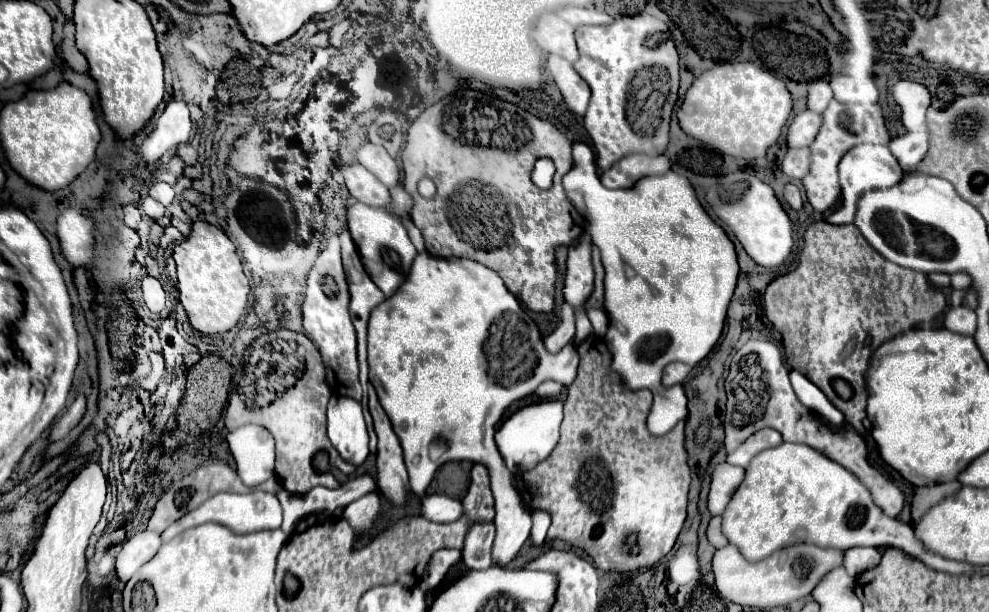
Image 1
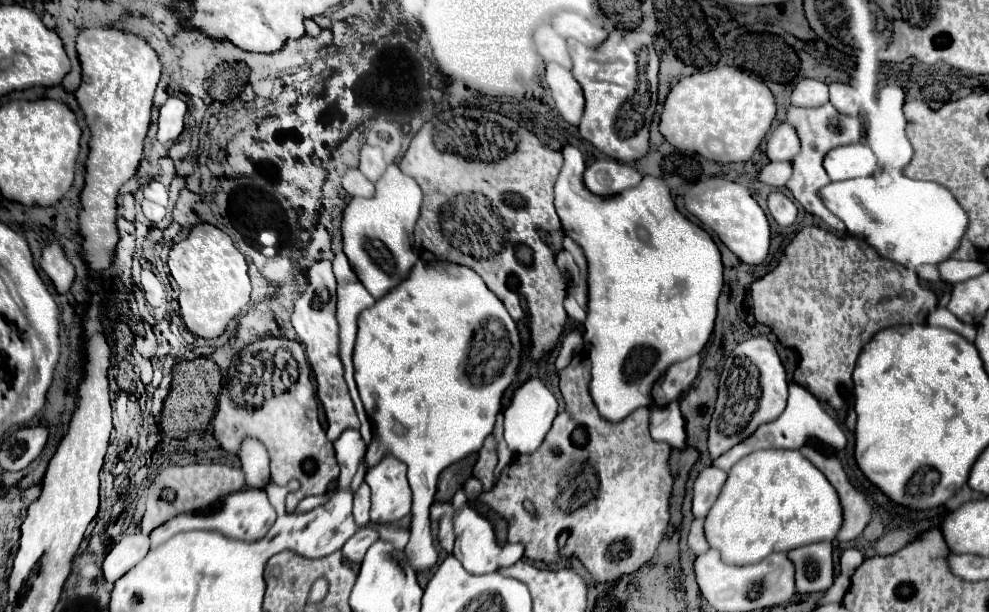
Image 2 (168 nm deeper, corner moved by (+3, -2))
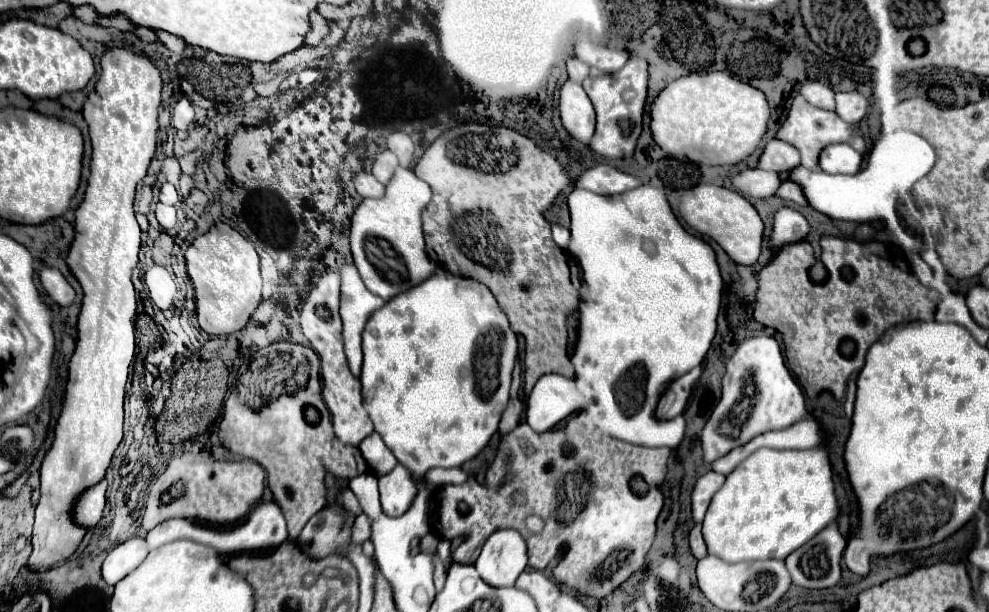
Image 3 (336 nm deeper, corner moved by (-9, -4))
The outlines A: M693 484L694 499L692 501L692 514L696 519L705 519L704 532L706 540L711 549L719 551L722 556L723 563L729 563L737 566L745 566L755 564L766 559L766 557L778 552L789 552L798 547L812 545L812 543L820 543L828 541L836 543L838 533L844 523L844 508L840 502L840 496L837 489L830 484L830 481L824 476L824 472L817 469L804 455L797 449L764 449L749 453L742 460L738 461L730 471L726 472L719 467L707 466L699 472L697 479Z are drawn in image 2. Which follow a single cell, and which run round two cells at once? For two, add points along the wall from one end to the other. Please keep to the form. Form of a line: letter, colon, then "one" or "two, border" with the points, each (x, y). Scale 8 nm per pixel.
A: two, border (728, 472), (727, 478), (705, 518)

